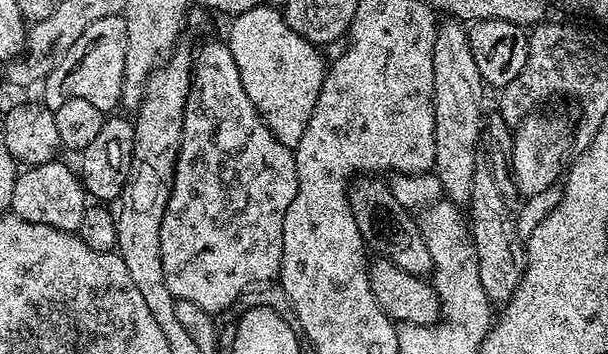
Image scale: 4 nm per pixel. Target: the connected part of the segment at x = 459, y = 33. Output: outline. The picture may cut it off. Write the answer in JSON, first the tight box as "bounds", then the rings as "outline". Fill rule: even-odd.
{"bounds":[433,20,485,204],"outline":[[[458,20],[443,21],[438,23],[435,31],[435,43],[433,44],[433,88],[435,89],[435,164],[433,171],[434,174],[440,178],[444,195],[456,204],[466,204],[471,195],[471,189],[473,188],[473,172],[475,171],[477,161],[477,155],[475,155],[475,153],[477,153],[478,150],[480,153],[481,135],[485,130],[485,109],[483,110],[483,90],[485,91],[485,83],[481,76],[481,71],[477,69],[477,60],[473,58],[473,48],[469,46],[469,36],[467,35],[468,27]]]}

